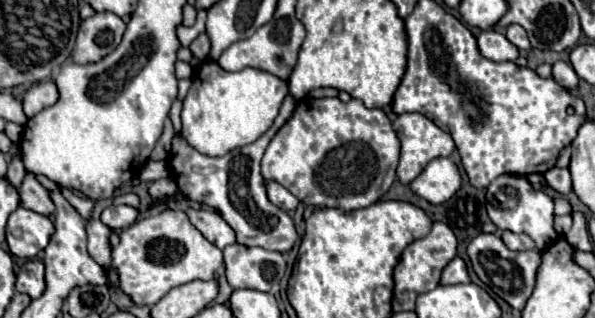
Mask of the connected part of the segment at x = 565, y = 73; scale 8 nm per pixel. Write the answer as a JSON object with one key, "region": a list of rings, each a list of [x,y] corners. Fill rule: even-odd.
{"region":[[[556,61],[552,65],[552,77],[556,83],[560,83],[564,89],[576,89],[578,87],[578,75],[576,71],[572,69],[570,63],[564,63],[564,61]]]}

